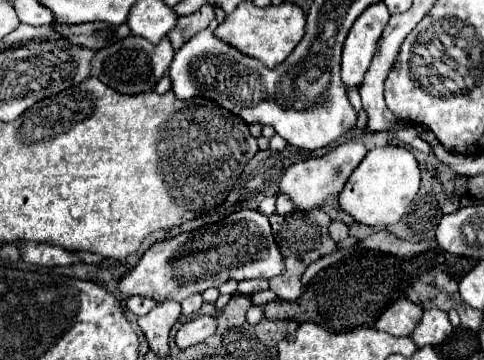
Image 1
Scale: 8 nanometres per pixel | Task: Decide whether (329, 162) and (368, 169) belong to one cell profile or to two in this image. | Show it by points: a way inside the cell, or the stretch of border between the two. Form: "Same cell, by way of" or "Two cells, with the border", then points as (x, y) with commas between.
Two cells, with the border (337, 197), (344, 188), (346, 181), (350, 178), (350, 175), (354, 172), (354, 169), (358, 167), (362, 159), (367, 155), (367, 151)

